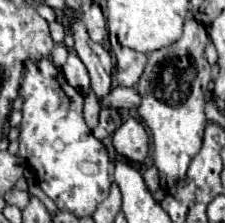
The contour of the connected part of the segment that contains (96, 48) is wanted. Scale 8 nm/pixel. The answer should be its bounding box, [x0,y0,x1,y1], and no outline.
[71,21,113,99]

